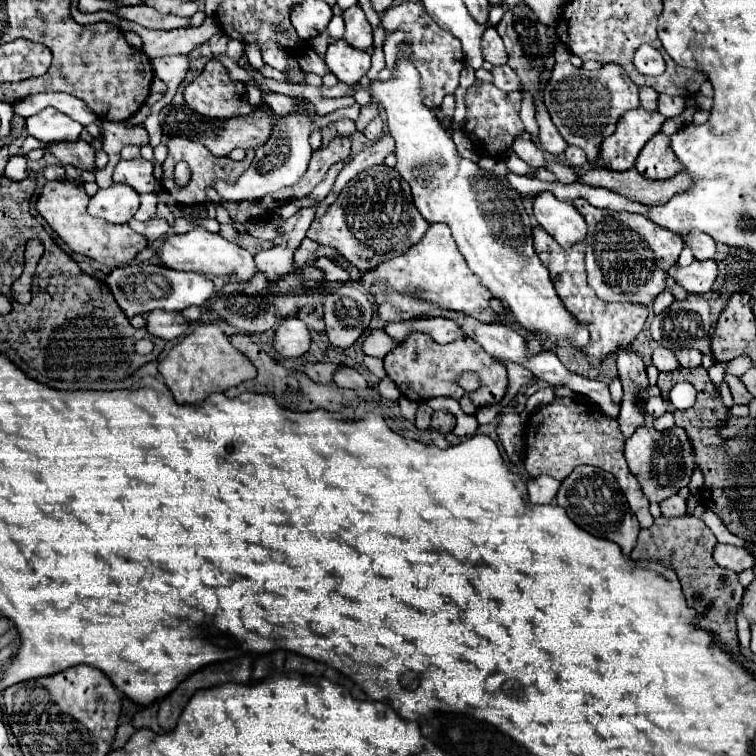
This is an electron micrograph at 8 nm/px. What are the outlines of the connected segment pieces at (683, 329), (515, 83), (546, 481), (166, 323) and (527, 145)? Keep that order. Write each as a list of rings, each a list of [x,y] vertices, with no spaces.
[[[688,295],[688,299],[684,299],[684,301],[674,301],[670,305],[668,313],[660,313],[654,317],[650,331],[652,331],[652,339],[670,351],[694,347],[712,357],[712,351],[710,351],[710,339],[712,339],[710,305],[702,295]]]
[[[504,65],[504,67],[494,67],[494,71],[492,71],[492,77],[494,77],[494,85],[498,87],[498,89],[502,89],[502,91],[520,91],[522,87],[520,87],[520,81],[518,81],[518,75],[508,67],[508,65]]]
[[[538,475],[528,481],[528,499],[530,503],[552,503],[558,493],[560,483],[548,475]]]
[[[152,311],[148,315],[148,323],[146,329],[160,337],[160,339],[176,339],[180,335],[186,333],[190,321],[176,311]]]
[[[516,139],[512,143],[512,151],[528,165],[528,167],[544,167],[546,159],[544,159],[544,151],[530,139]]]

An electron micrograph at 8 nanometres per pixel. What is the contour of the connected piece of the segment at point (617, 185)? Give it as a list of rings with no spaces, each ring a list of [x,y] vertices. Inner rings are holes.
[[[594,167],[580,175],[580,183],[610,189],[618,195],[646,205],[664,205],[670,197],[690,189],[690,177],[686,177],[686,173],[678,173],[676,177],[666,181],[652,181],[642,177],[636,169],[614,173],[612,169]]]

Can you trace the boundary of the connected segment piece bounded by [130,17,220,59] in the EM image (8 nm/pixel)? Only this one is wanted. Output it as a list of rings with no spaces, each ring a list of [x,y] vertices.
[[[206,17],[204,23],[196,29],[180,27],[172,31],[152,31],[134,23],[130,25],[130,29],[142,37],[142,51],[150,59],[166,55],[186,55],[220,31],[218,21],[214,21],[214,17]]]

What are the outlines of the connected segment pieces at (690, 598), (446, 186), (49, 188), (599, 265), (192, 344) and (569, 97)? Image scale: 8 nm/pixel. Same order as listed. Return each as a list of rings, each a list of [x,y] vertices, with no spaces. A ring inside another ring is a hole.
[[[682,515],[674,519],[658,517],[654,519],[650,529],[640,529],[636,551],[640,551],[638,559],[648,559],[662,563],[676,571],[686,601],[698,613],[698,625],[710,629],[716,639],[728,647],[730,653],[738,655],[738,635],[736,635],[736,607],[742,601],[744,587],[740,585],[738,573],[730,569],[722,569],[712,559],[712,549],[716,545],[714,533],[706,527],[706,523],[692,515]]]
[[[400,43],[396,75],[390,81],[374,81],[372,97],[386,109],[390,135],[396,141],[396,171],[410,183],[416,209],[428,223],[446,223],[452,229],[452,237],[468,267],[496,299],[508,305],[524,331],[552,335],[558,339],[558,345],[582,349],[588,343],[588,329],[566,311],[548,269],[534,253],[530,215],[520,203],[520,193],[504,177],[486,173],[456,151],[450,133],[440,127],[432,109],[422,103],[420,75],[412,61],[402,55],[408,49],[410,45]]]
[[[50,181],[42,189],[42,195],[36,201],[38,213],[46,219],[46,223],[58,233],[58,237],[74,251],[80,255],[86,255],[90,259],[96,259],[104,265],[124,265],[136,259],[136,255],[148,247],[146,239],[132,231],[128,225],[110,225],[104,219],[90,217],[86,211],[88,205],[88,195],[84,187],[74,185],[70,181]]]
[[[574,199],[572,205],[578,209],[578,213],[582,213],[588,223],[586,273],[588,283],[596,291],[596,295],[606,303],[654,303],[654,299],[662,291],[666,291],[664,275],[678,261],[678,255],[684,249],[682,239],[674,231],[668,231],[638,213],[596,209],[584,199]],[[632,263],[634,269],[630,269]]]
[[[218,323],[210,325],[198,325],[192,335],[184,337],[158,365],[160,375],[164,373],[164,383],[172,391],[176,403],[200,403],[214,391],[226,391],[230,387],[236,387],[244,381],[250,381],[256,377],[254,365],[232,347],[228,337],[222,333]]]
[[[570,61],[556,63],[554,75],[544,89],[544,103],[562,139],[566,139],[568,145],[582,147],[588,163],[598,161],[598,145],[614,133],[618,119],[630,109],[640,109],[638,85],[630,81],[626,71],[616,63],[606,63],[598,71],[574,67]]]

